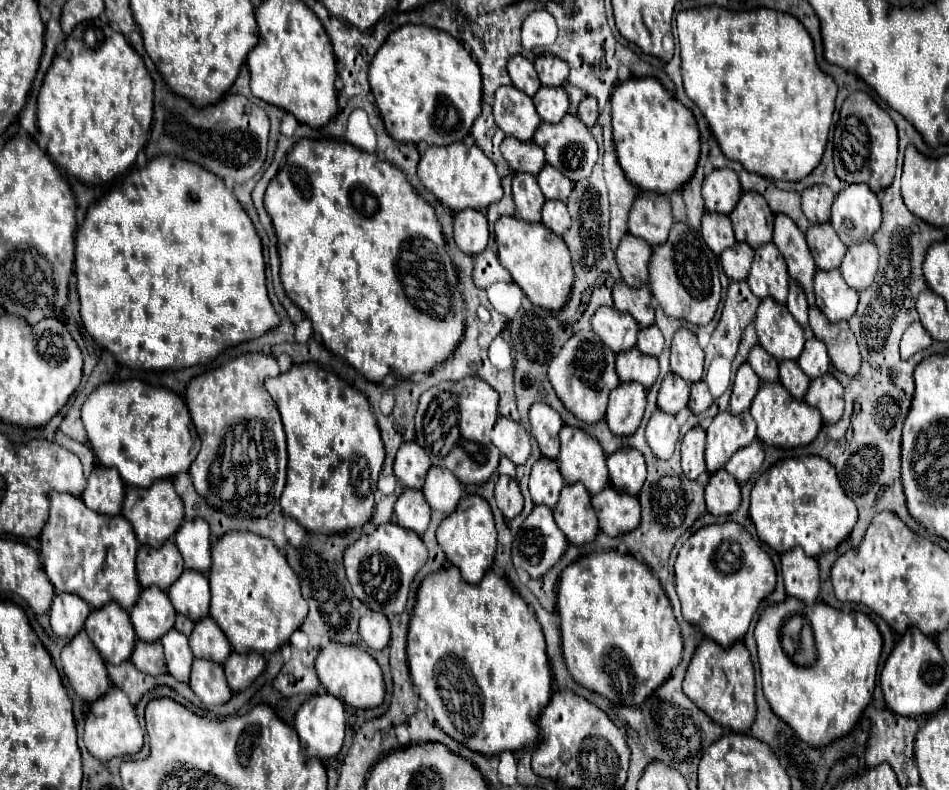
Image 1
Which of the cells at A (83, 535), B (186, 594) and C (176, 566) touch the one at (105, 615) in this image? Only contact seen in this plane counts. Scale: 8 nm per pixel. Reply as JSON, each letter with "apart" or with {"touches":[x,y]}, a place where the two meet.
{"A":{"touches":[110,602]},"B":"apart","C":"apart"}

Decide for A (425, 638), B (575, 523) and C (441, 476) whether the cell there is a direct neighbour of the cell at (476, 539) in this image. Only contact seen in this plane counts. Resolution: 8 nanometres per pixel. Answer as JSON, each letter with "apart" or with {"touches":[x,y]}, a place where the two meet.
{"A":{"touches":[464,578]},"B":"apart","C":{"touches":[457,507]}}

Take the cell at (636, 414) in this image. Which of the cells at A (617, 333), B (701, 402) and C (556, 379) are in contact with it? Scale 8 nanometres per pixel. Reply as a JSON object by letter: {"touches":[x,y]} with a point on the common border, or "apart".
{"A":"apart","B":"apart","C":{"touches":[608,399]}}

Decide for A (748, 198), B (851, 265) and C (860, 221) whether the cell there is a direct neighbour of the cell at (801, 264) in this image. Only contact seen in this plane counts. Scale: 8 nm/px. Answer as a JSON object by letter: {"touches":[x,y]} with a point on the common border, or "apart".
{"A":{"touches":[772,227]},"B":"apart","C":"apart"}

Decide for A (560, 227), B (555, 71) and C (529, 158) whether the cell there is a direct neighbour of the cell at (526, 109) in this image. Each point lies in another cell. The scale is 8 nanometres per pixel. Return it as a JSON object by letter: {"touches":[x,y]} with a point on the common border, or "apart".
{"A":"apart","B":"apart","C":{"touches":[519,139]}}

